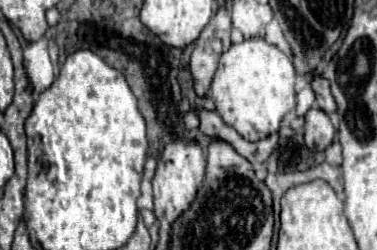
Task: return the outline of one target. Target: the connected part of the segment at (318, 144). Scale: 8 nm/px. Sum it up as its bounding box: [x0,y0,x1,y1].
[304,107,336,153]

